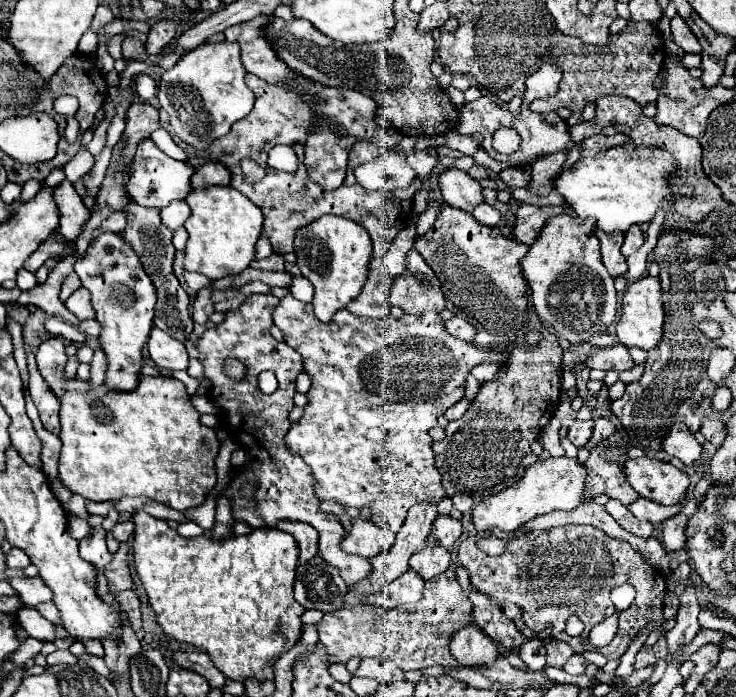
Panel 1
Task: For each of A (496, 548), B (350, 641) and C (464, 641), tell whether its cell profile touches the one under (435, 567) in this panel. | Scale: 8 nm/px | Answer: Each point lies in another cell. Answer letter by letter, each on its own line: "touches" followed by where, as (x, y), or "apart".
A: apart
B: touches (436, 574)
C: apart

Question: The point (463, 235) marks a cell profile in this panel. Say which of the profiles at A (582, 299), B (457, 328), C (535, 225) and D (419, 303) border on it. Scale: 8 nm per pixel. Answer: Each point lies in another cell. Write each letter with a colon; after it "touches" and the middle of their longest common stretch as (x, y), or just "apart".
A: touches (524, 276)
B: touches (470, 322)
C: touches (520, 242)
D: touches (431, 270)

